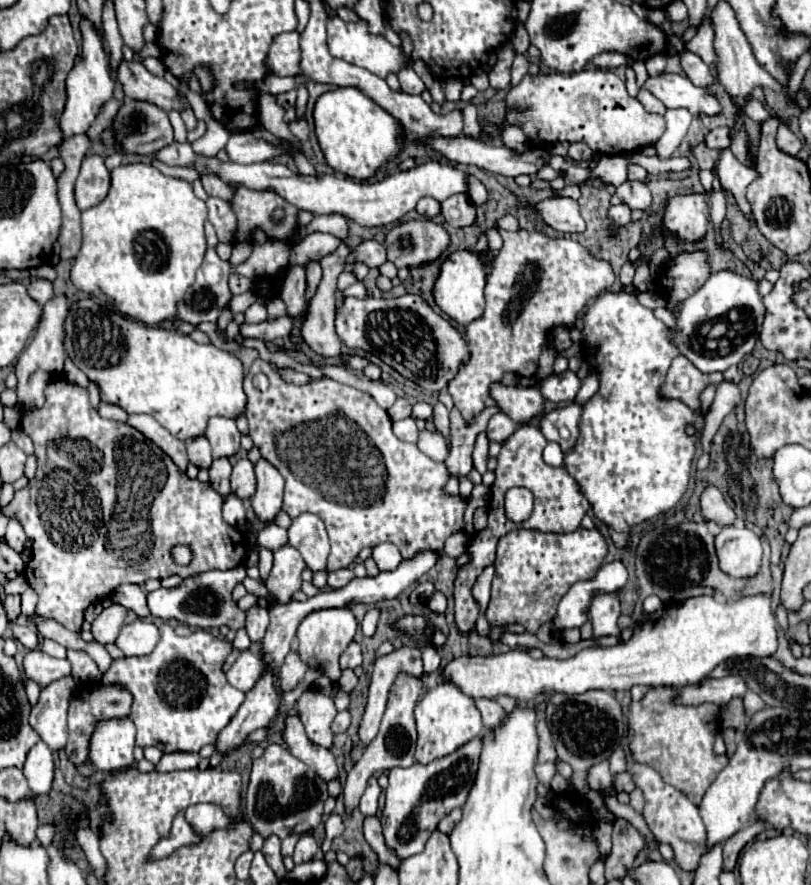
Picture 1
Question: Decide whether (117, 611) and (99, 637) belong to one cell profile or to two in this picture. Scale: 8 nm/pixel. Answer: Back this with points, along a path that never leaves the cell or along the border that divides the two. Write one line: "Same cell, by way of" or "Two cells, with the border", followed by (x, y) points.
Same cell, by way of (111, 625)

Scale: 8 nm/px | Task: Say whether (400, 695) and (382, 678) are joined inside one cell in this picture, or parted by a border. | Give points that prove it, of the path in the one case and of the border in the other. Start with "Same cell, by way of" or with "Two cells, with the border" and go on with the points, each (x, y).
Two cells, with the border (367, 746), (378, 734), (395, 680), (403, 674), (421, 678)

